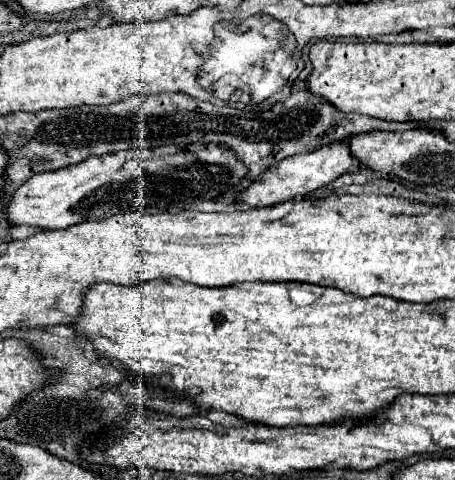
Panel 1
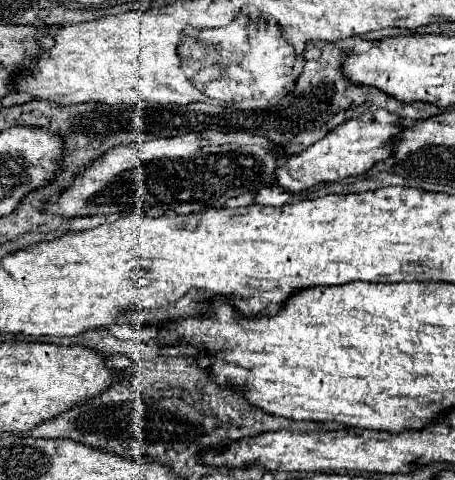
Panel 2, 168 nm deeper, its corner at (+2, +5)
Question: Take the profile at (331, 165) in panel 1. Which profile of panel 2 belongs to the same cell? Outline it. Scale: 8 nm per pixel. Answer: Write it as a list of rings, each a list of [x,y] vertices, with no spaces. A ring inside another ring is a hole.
[[[386,110],[362,114],[362,118],[354,118],[350,122],[344,122],[342,126],[336,126],[330,134],[326,134],[326,138],[306,148],[302,154],[290,156],[288,162],[276,170],[276,182],[272,186],[278,186],[286,192],[302,192],[320,182],[334,182],[348,176],[364,174],[372,168],[374,162],[386,160],[390,156],[390,138],[398,132],[400,122],[398,118],[394,118],[394,114]]]

